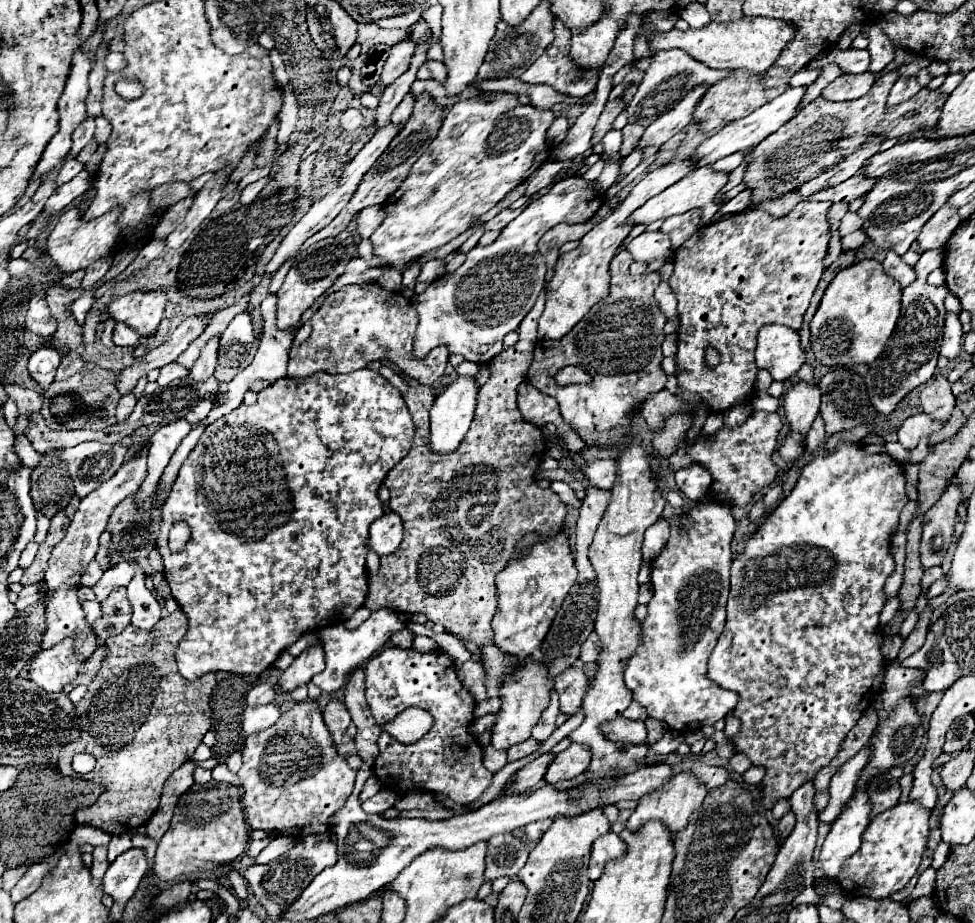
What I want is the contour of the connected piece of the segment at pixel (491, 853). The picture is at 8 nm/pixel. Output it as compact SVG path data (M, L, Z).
M511 832L493 836L493 840L487 842L487 880L495 880L499 876L515 876L523 864L527 862L527 846L515 838Z

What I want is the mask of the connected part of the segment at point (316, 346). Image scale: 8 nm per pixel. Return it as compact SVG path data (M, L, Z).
M377 282L351 284L325 296L323 304L311 316L313 332L297 348L289 352L289 378L303 378L315 372L347 374L365 368L373 360L387 360L397 364L409 378L431 386L437 382L447 366L449 352L445 346L433 348L425 358L413 356L413 342L417 330L417 312L401 292L385 290Z

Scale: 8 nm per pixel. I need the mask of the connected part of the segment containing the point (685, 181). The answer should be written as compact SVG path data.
M703 166L703 168L697 168L693 170L689 176L681 178L679 182L675 182L673 186L669 186L667 190L663 190L661 194L653 196L651 200L647 200L643 206L639 206L627 220L637 226L637 224L651 224L655 220L665 220L669 216L675 216L675 214L683 214L687 210L693 210L693 208L703 208L705 204L711 204L715 194L727 184L727 174L725 172L713 172L709 166Z

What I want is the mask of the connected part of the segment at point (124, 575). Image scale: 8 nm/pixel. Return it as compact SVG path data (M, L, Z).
M121 562L117 566L105 570L101 576L101 580L93 586L93 592L97 596L97 602L107 600L107 596L111 594L113 588L118 586L126 587L132 580L134 574L133 568L127 562Z

